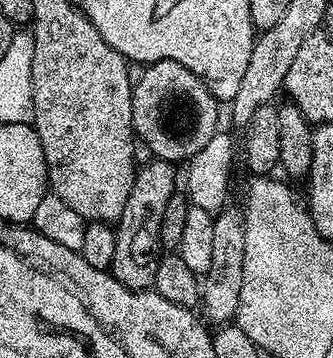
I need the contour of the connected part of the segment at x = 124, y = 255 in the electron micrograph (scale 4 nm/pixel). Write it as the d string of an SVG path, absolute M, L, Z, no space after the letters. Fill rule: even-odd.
M154 160L140 167L133 179L133 187L127 196L127 204L115 223L116 240L111 273L115 280L132 290L148 287L157 271L157 260L162 257L161 221L167 200L178 189L178 167L172 162Z

